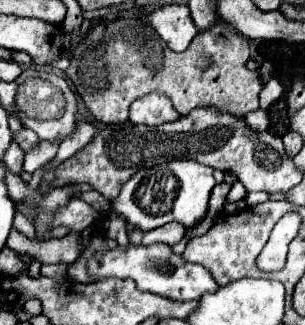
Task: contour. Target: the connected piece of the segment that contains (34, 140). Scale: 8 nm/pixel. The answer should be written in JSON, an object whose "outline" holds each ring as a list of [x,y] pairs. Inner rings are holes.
{"outline":[[[22,130],[22,132],[18,132],[16,134],[16,142],[22,146],[22,150],[26,152],[26,150],[30,150],[32,146],[36,146],[38,144],[38,136],[34,134],[34,132],[30,132],[30,130]]]}

